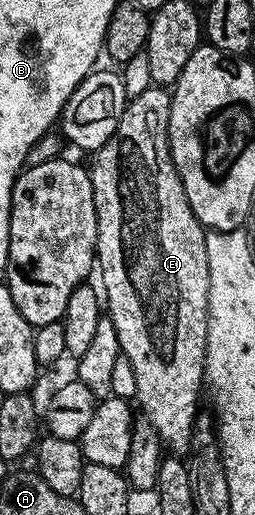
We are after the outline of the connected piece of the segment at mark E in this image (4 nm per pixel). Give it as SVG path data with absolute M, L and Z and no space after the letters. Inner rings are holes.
M153 87L142 91L142 95L131 98L125 104L122 115L118 119L118 127L114 135L101 149L95 150L96 157L90 164L92 175L92 194L94 195L94 207L96 208L96 261L98 273L100 269L100 281L104 284L102 297L106 302L107 316L112 318L114 331L118 331L118 343L123 356L130 359L130 365L134 367L134 377L138 379L135 400L140 401L139 412L150 423L154 423L154 431L158 431L160 440L164 442L165 450L176 455L184 455L188 448L191 450L196 435L196 418L201 412L200 384L205 384L204 356L206 355L206 343L208 342L208 280L210 279L210 267L206 259L206 230L200 221L190 211L190 203L186 199L186 191L182 187L182 179L172 162L170 155L170 143L168 142L168 124L170 123L171 92L164 87Z

